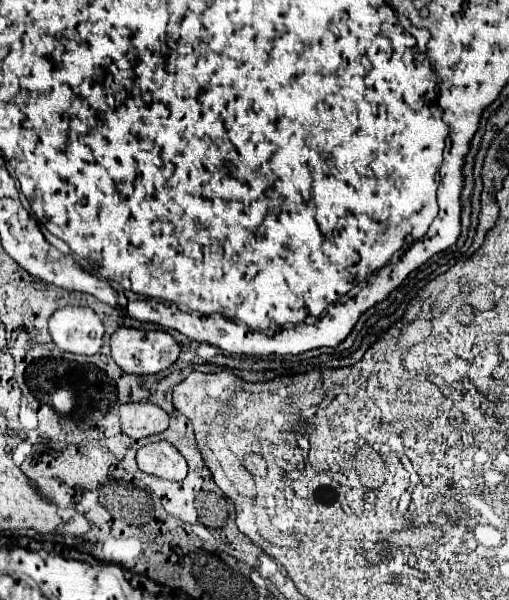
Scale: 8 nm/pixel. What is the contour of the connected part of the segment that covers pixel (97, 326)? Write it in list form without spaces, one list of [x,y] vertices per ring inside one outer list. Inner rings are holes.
[[[67,305],[57,309],[49,321],[49,335],[53,343],[69,353],[95,355],[103,339],[103,323],[89,307]]]

